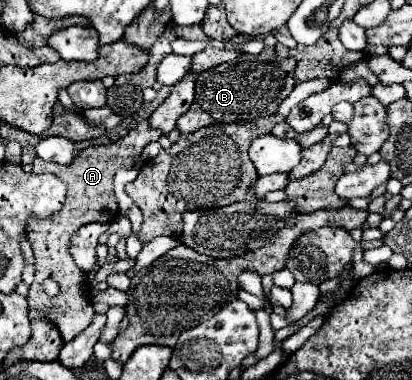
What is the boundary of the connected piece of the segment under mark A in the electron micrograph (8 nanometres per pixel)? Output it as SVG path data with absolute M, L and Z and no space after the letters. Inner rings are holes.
M143 119L139 121L125 137L121 137L115 143L109 145L97 145L97 147L87 147L75 155L71 165L55 165L49 161L43 161L41 157L33 159L33 173L53 173L67 185L67 199L63 209L57 215L51 215L47 219L27 219L27 239L33 247L35 253L35 281L29 287L27 303L29 303L29 315L31 319L53 319L57 323L57 329L61 331L61 337L65 341L71 341L77 333L81 333L93 319L95 311L91 301L81 293L81 287L85 285L81 269L73 263L73 257L69 255L69 235L77 231L77 227L83 227L91 221L113 221L119 213L117 199L113 193L113 175L121 167L133 167L133 159L141 153L141 149L159 139L163 133L155 131L149 127L149 121ZM43 279L55 279L61 287L61 293L57 297L49 297L43 291Z

